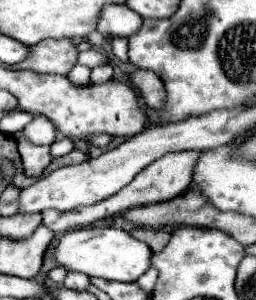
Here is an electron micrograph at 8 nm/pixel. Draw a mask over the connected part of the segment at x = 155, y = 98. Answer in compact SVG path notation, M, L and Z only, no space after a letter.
M138 70L130 76L130 82L134 84L134 88L140 90L144 102L148 108L154 110L162 110L166 104L166 88L162 84L162 80L150 72L150 70Z

